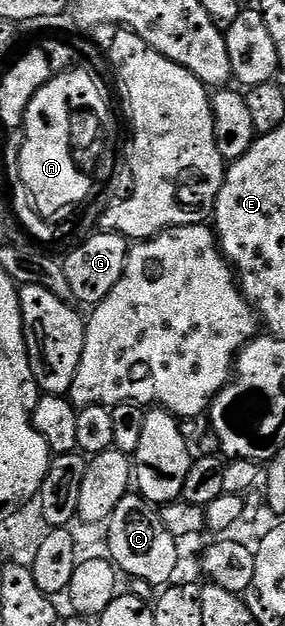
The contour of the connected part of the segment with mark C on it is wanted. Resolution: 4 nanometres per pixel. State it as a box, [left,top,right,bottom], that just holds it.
[107,491,178,587]

